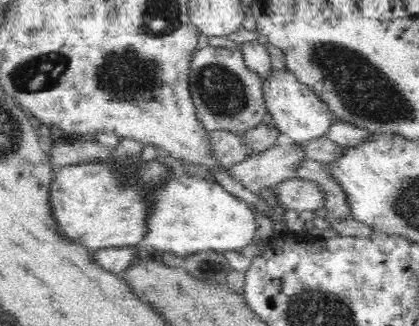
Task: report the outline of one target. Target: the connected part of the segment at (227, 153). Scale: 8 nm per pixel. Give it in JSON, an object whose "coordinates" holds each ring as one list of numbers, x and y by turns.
{"coordinates":[[225,130,211,132,211,142,215,148,215,154,225,169,231,168,245,159,253,156,253,148,247,144,247,140,241,134,231,133]]}

